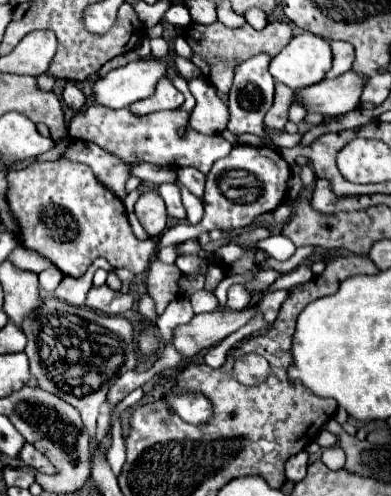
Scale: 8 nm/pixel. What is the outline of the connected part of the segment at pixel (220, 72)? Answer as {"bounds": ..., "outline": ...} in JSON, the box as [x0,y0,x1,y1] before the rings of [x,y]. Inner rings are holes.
{"bounds":[186,21,292,93],"outline":[[[220,21],[212,23],[212,25],[196,25],[196,23],[190,23],[188,29],[186,29],[186,41],[188,41],[188,45],[194,51],[194,57],[192,57],[194,65],[200,67],[202,75],[210,83],[214,83],[214,87],[220,93],[228,93],[228,89],[232,85],[232,69],[234,69],[234,65],[238,65],[244,59],[254,57],[260,51],[272,53],[272,57],[274,57],[282,47],[288,45],[290,39],[292,39],[290,25],[278,23],[278,21],[276,23],[268,23],[262,31],[252,29],[248,23],[244,27],[240,27],[240,29],[228,29]]]}

